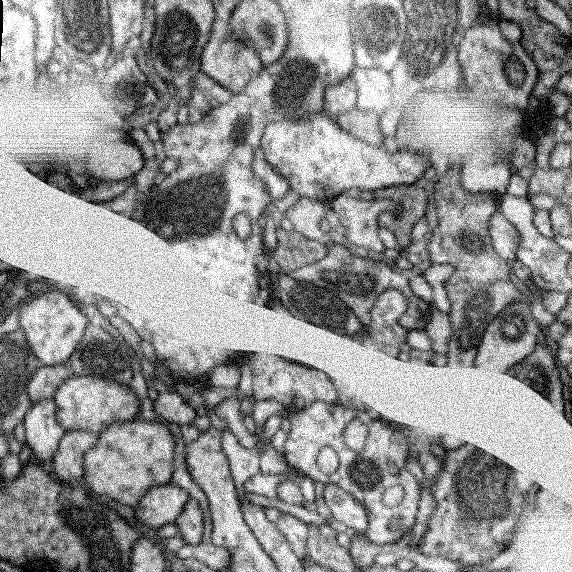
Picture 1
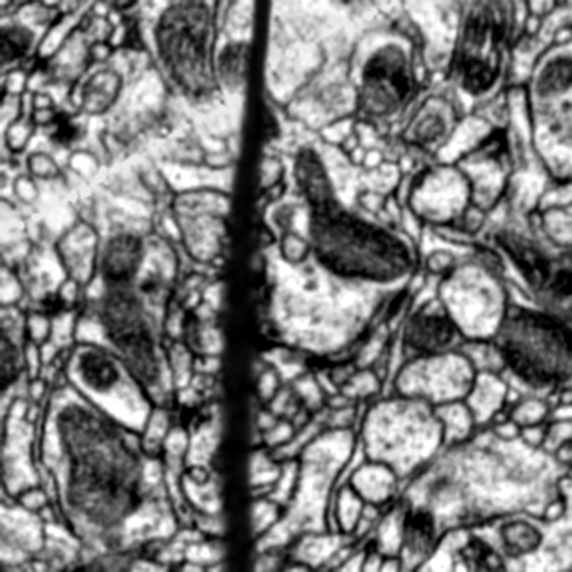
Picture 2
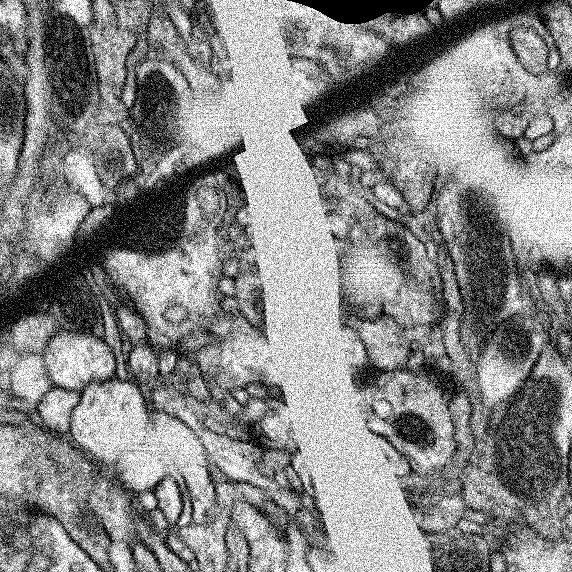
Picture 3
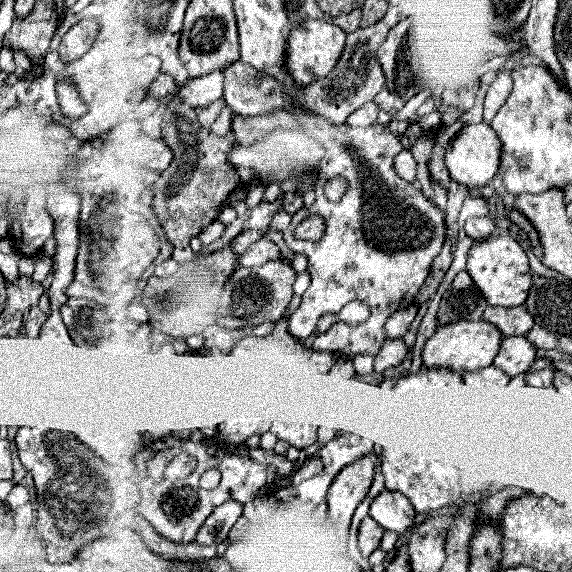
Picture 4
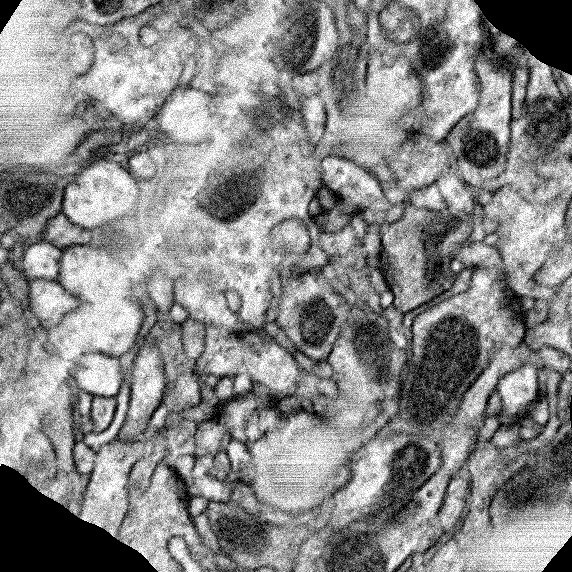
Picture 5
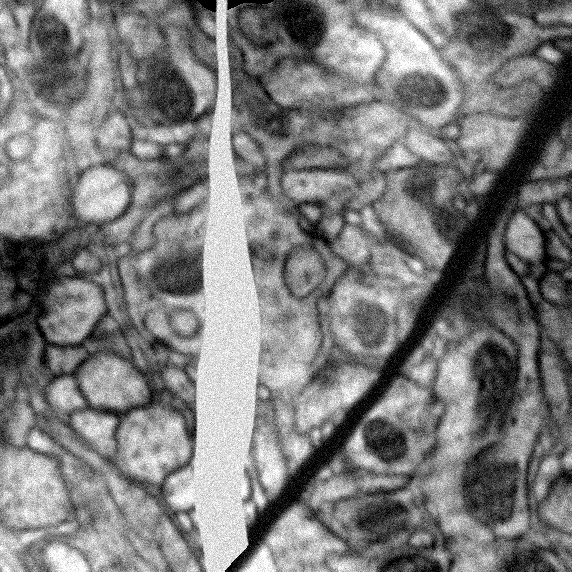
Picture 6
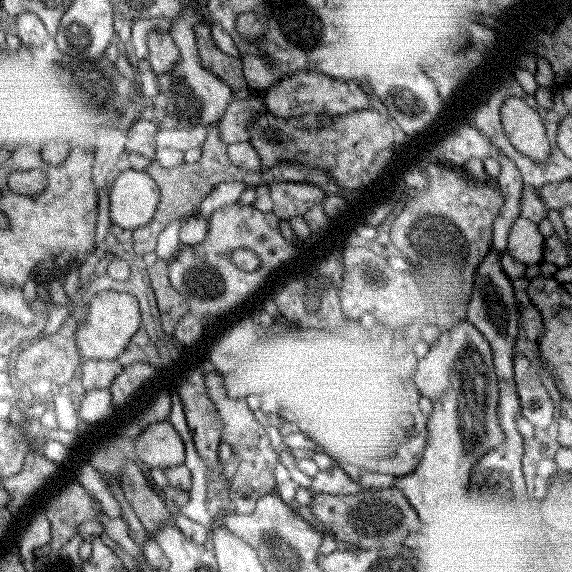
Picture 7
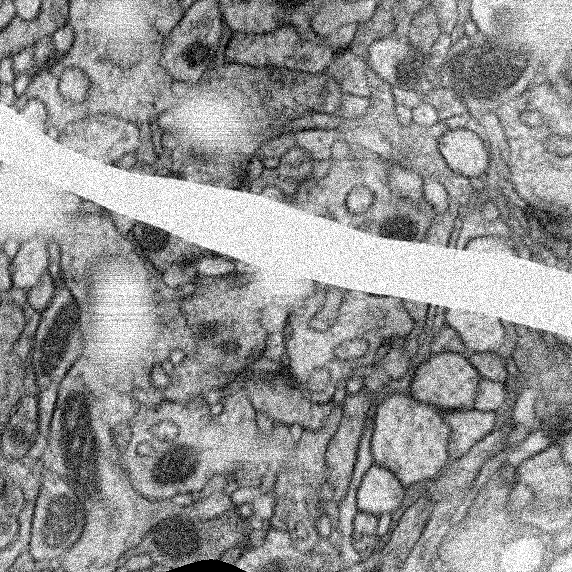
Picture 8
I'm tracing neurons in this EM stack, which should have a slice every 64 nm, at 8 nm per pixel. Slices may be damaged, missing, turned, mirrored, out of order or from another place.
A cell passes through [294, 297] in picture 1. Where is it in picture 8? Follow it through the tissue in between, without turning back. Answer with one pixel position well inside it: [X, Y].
[223, 314]

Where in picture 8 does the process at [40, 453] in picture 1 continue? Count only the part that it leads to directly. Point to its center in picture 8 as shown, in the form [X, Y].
[490, 394]

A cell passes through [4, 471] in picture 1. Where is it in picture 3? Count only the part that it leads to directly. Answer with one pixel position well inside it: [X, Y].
[6, 416]

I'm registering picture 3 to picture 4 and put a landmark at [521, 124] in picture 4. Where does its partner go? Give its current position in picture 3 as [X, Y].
[63, 213]

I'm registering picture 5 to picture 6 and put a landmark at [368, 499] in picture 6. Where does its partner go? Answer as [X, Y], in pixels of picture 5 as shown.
[243, 515]

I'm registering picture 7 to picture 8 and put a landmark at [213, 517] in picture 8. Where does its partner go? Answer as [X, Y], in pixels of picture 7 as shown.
[338, 492]

